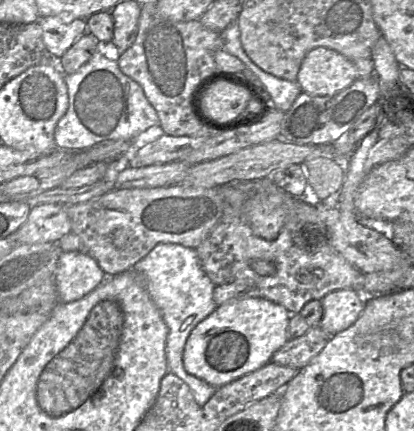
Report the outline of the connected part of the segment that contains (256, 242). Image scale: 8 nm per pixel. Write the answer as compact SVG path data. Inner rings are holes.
M279 190L277 194L275 194L279 198L281 198L282 208L285 213L285 222L284 225L275 240L265 240L253 234L251 229L248 226L240 225L240 224L229 224L229 223L219 223L208 235L207 237L199 244L199 246L195 249L197 255L199 257L199 261L201 267L210 278L210 280L215 285L222 284L231 284L231 283L250 283L252 284L260 293L260 297L272 301L276 304L282 305L291 315L299 313L302 308L311 300L322 300L328 293L340 290L340 289L350 289L355 290L356 292L361 292L364 287L364 274L352 266L332 245L328 231L324 222L320 219L318 210L315 205L321 202L312 192L308 191L306 196L294 197L284 190ZM256 259L261 259L265 261L271 261L276 266L276 273L274 275L259 275L251 268L251 262Z

